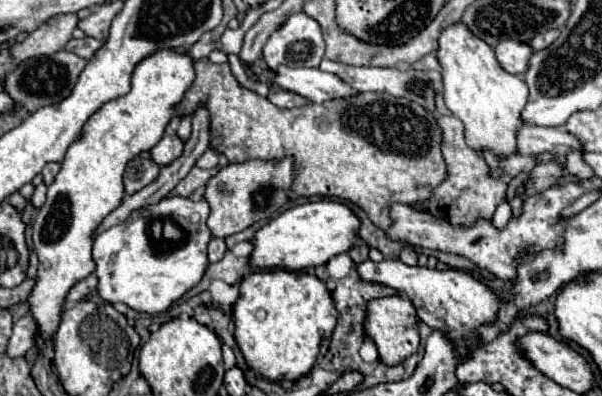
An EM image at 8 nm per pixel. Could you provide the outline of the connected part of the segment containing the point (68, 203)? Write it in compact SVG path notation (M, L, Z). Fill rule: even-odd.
M158 50L152 56L144 58L134 74L132 74L132 88L128 94L106 102L86 124L84 128L84 136L82 140L76 140L68 152L66 158L62 162L62 168L54 180L52 186L48 186L48 198L44 202L44 206L38 210L38 216L34 220L34 228L32 228L32 242L34 242L34 250L38 254L40 266L38 266L38 282L28 298L30 304L30 312L34 316L34 320L40 324L40 344L38 348L44 352L46 350L46 340L54 336L58 324L60 324L60 310L64 306L64 298L66 292L78 282L84 280L86 276L90 276L94 272L94 260L92 260L92 232L94 228L114 210L118 208L122 196L124 196L124 188L122 188L122 174L124 168L128 164L128 160L132 160L134 156L138 156L140 152L148 152L154 144L158 144L158 140L162 138L162 132L166 128L166 124L174 118L174 104L178 104L182 100L182 96L186 94L186 88L190 88L190 84L194 82L194 62L176 50Z

